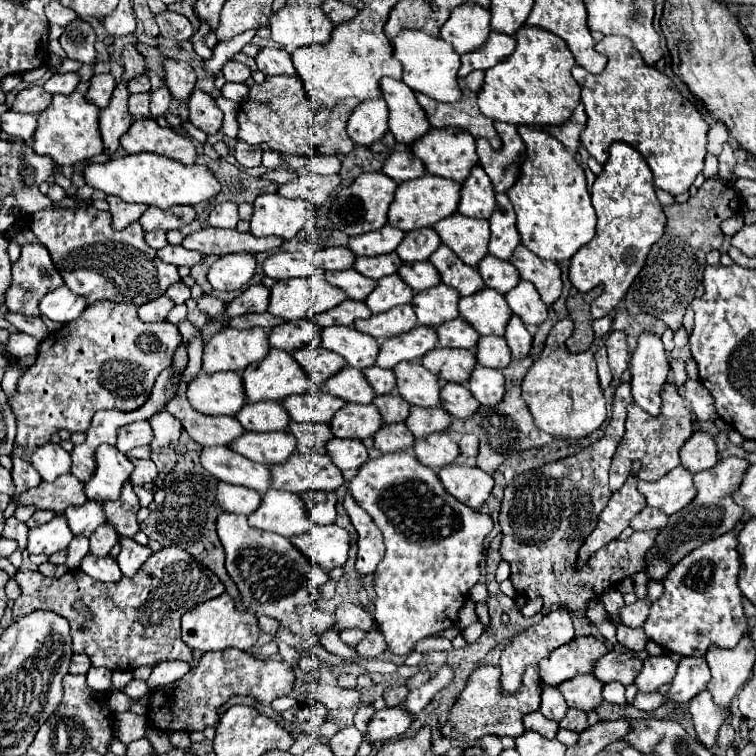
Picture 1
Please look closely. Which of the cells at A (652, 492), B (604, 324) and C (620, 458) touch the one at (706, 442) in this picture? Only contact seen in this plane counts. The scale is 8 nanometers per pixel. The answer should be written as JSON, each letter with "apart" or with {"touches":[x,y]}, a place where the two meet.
{"A":{"touches":[687,469]},"B":"apart","C":{"touches":[682,446]}}

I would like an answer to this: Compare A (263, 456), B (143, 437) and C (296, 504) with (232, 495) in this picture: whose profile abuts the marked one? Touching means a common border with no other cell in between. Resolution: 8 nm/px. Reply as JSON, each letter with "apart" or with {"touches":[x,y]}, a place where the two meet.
{"A":"apart","B":"apart","C":{"touches":[258,506]}}

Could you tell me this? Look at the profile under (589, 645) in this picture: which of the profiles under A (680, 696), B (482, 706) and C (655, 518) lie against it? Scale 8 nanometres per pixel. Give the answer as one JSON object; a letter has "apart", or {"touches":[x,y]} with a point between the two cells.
{"A":"apart","B":{"touches":[539,675]},"C":"apart"}

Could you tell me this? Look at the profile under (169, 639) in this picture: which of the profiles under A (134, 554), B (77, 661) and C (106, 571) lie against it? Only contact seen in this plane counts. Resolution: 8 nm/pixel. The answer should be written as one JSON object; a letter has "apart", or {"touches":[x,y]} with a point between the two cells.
{"A":{"touches":[139,568]},"B":{"touches":[86,656]},"C":{"touches":[99,580]}}

